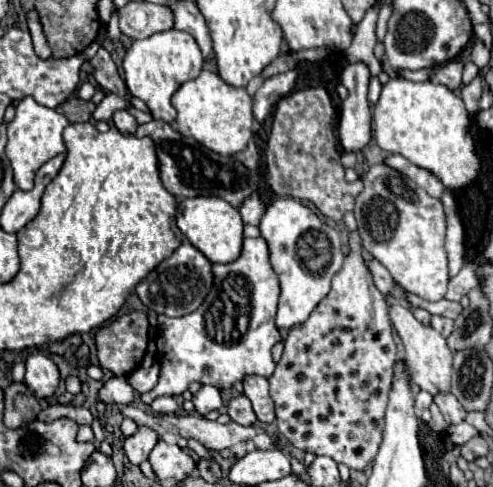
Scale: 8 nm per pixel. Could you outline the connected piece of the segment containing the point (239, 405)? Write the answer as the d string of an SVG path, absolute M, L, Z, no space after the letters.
M239 394L237 398L231 398L227 408L229 408L231 420L237 422L237 424L241 424L241 426L251 426L251 424L257 422L257 416L255 416L255 412L251 408L249 398L243 396L243 394Z

